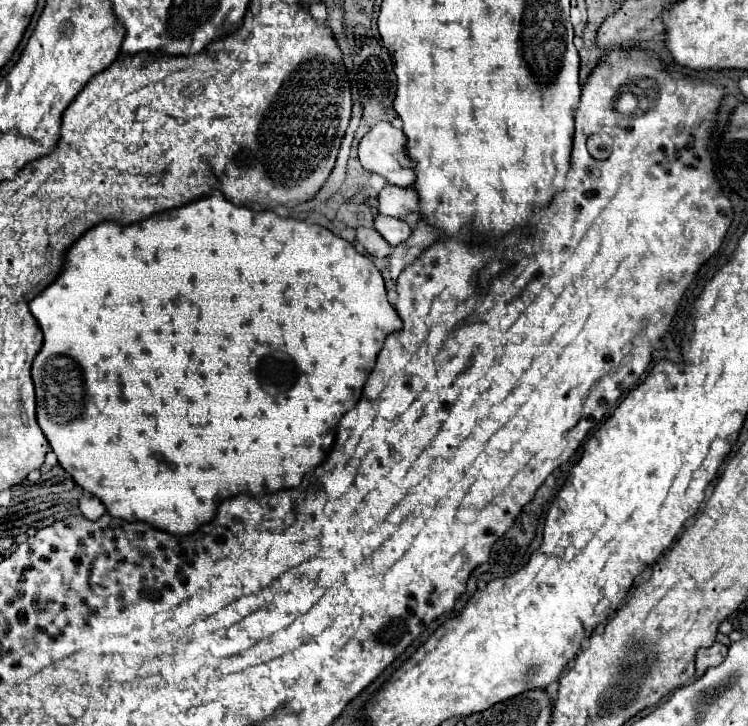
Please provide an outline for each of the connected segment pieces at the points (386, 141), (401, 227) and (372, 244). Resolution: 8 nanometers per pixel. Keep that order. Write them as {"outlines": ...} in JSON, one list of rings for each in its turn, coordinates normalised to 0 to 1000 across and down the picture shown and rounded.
{"outlines":[[[[507,168],[480,196],[483,229],[512,242],[520,253],[549,256],[552,231],[541,220],[539,198],[541,185],[533,176],[525,176],[520,168]]],[[[504,298],[501,300],[501,317],[523,336],[523,339],[533,339],[536,333],[541,333],[549,322],[549,314],[523,298]]],[[[477,311],[475,314],[475,331],[488,342],[488,347],[493,353],[501,353],[501,355],[517,355],[523,347],[523,339],[499,314]]]]}

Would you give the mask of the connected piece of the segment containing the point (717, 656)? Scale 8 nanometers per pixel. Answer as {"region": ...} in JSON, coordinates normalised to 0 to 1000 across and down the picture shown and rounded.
{"region":[[[956,884],[956,887],[948,890],[948,893],[937,893],[937,895],[932,898],[932,906],[929,906],[932,931],[937,931],[945,920],[964,915],[964,909],[969,909],[969,904],[972,904],[972,890],[969,890],[969,887]]]}

